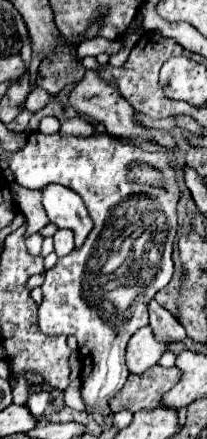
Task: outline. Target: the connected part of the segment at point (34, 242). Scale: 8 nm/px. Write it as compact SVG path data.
M38 233L29 236L25 241L28 252L33 256L38 256L40 254L42 243L43 237Z

